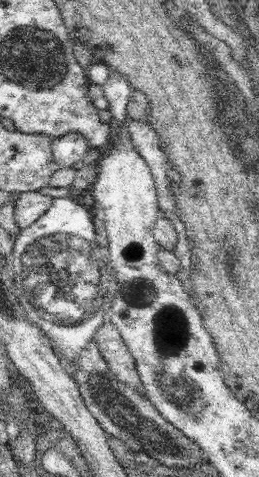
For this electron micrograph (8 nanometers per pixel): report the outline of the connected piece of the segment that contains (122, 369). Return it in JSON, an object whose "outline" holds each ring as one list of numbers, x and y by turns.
{"outline":[[107,318,104,325,97,329,93,340,99,346,103,358,111,368,111,372,121,380,121,383,125,383,127,387,135,388,137,392,146,395,136,370,135,360,129,351,129,347,125,344,125,340,120,335,117,327,112,325]]}

